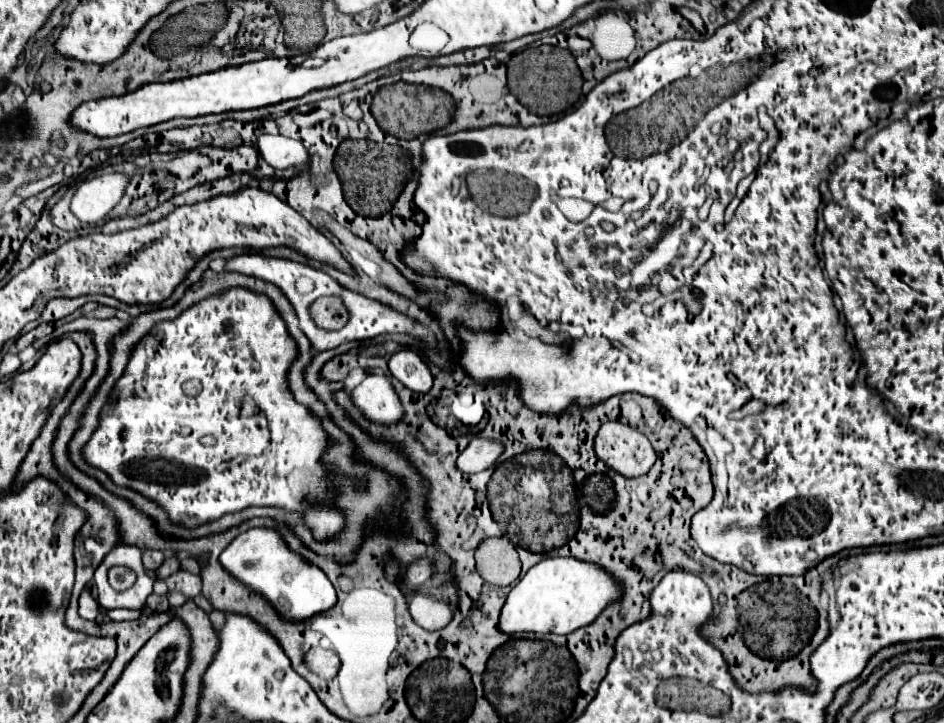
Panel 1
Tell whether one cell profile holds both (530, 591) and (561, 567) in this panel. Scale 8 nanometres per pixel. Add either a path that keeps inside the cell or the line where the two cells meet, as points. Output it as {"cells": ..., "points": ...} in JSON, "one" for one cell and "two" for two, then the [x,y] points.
{"cells":"one","points":[[549,583]]}

